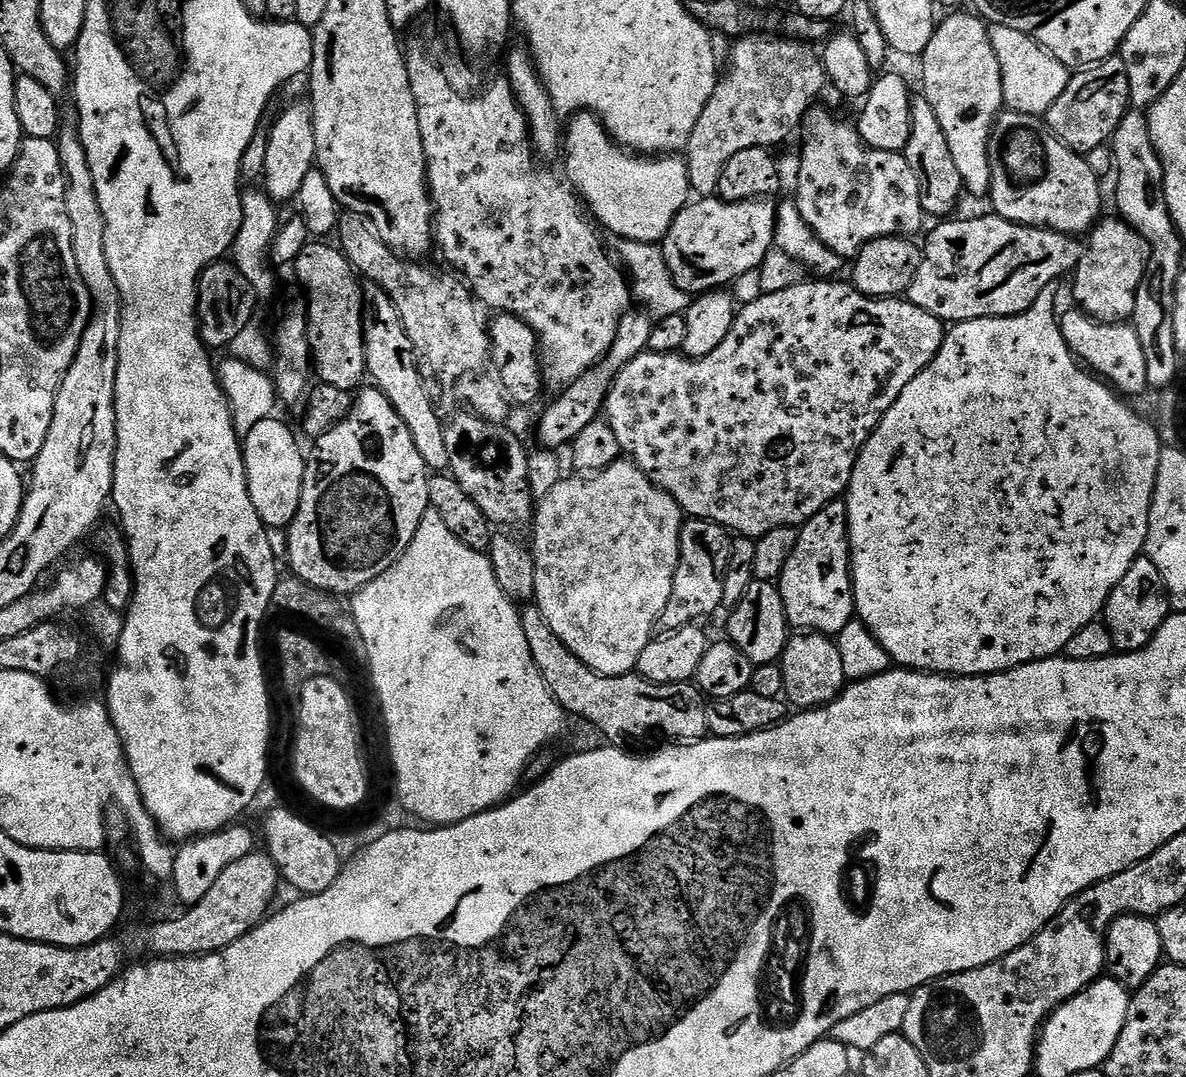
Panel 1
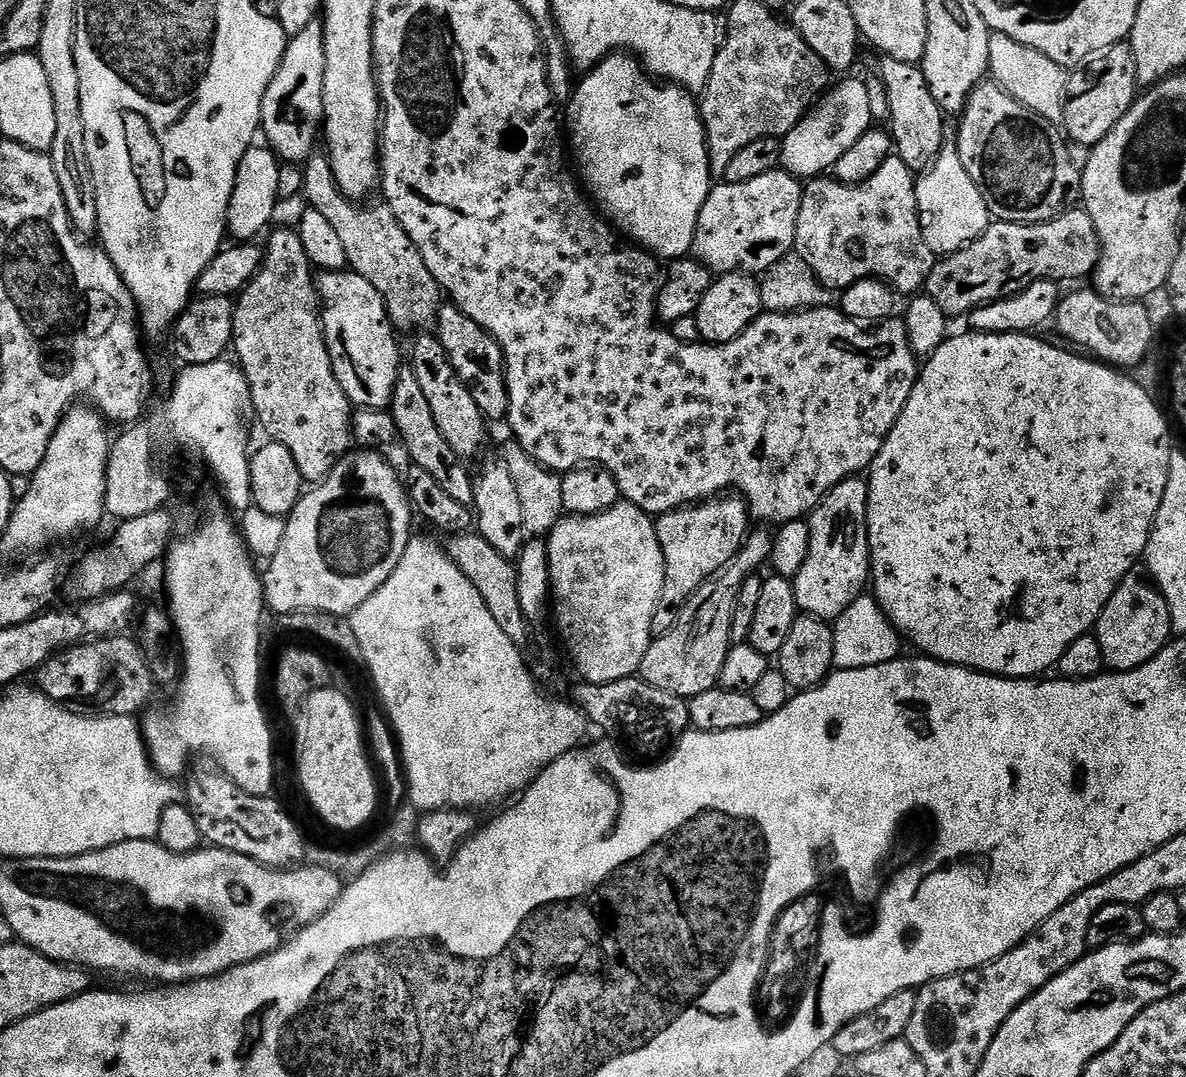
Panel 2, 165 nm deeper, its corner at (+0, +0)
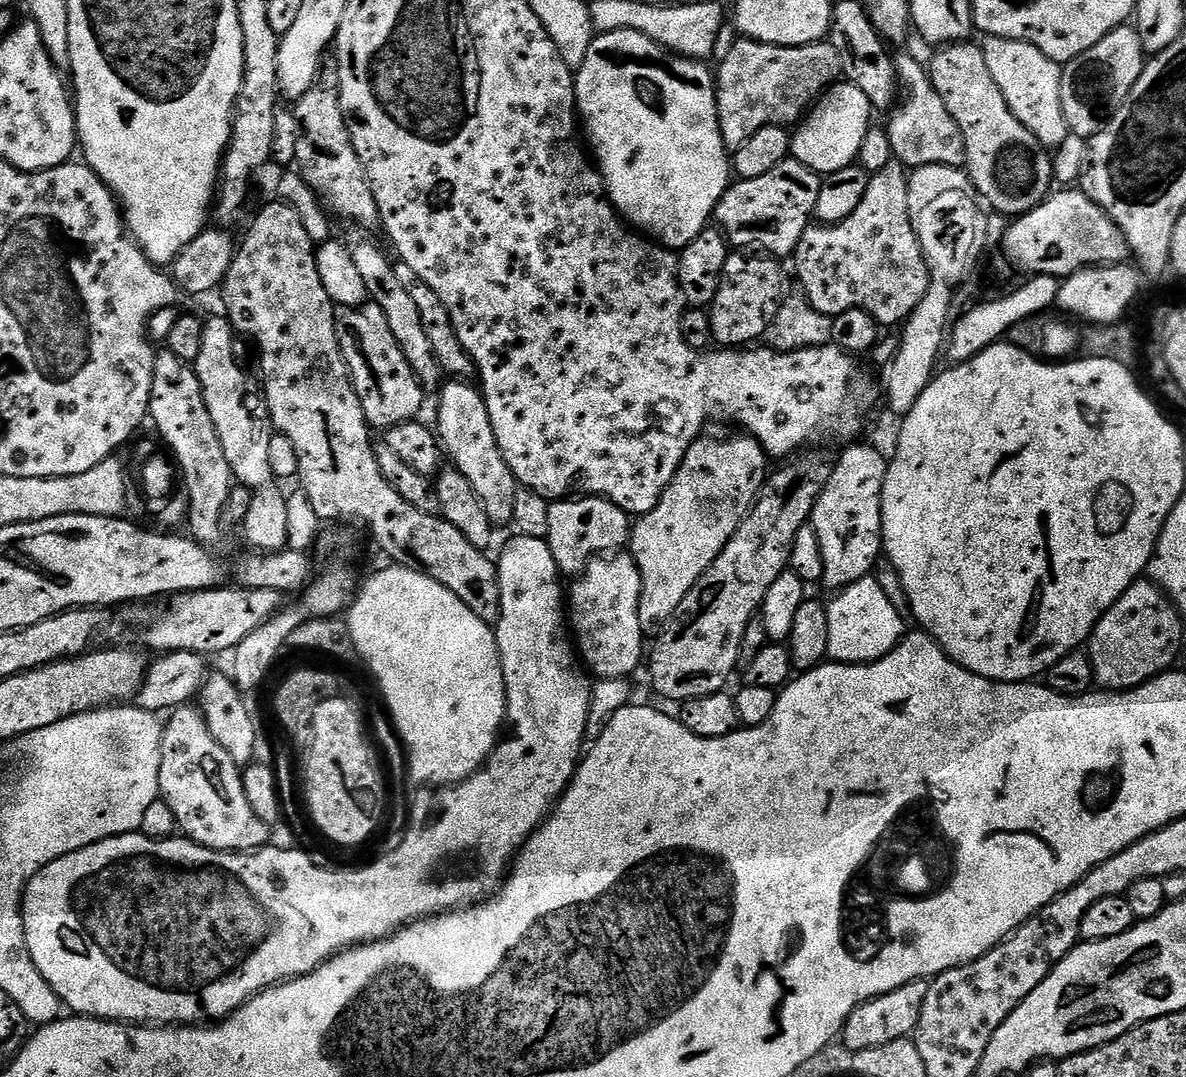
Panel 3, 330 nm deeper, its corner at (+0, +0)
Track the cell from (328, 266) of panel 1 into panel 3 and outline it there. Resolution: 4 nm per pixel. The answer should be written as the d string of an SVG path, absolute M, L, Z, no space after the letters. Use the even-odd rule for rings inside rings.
M367 302L347 309L339 317L336 329L344 361L348 363L348 374L369 425L373 429L387 430L407 420L417 419L421 415L420 407L424 404L426 393L416 381L402 350L398 350L398 342L380 307Z

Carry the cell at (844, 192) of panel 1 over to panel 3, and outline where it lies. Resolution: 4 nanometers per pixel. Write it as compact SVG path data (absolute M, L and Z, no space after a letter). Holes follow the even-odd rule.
M893 158L888 165L883 166L877 172L871 173L868 181L868 189L866 194L862 194L862 202L858 202L858 210L854 210L854 214L850 214L850 218L846 218L837 224L822 224L819 222L813 223L802 234L802 238L798 242L794 253L794 261L796 260L796 276L800 279L802 295L809 303L812 304L814 310L820 311L824 315L835 318L838 314L842 314L846 310L866 310L876 320L877 325L885 326L884 324L903 325L908 316L923 300L923 296L928 290L928 284L931 282L931 275L928 272L927 258L924 256L923 248L920 245L919 239L916 237L915 226L911 224L911 216L909 209L909 195L907 193L909 173L906 171L905 165L899 160Z

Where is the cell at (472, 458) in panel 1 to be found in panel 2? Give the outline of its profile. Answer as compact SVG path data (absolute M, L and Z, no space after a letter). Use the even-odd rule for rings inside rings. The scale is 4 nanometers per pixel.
M420 334L413 340L416 341L412 344L410 369L426 394L427 405L434 414L434 422L438 424L438 429L454 450L454 454L459 456L461 461L471 462L488 440L489 421L484 419L482 410L478 410L474 398L470 398L470 390L466 390L466 386L458 378L439 336Z

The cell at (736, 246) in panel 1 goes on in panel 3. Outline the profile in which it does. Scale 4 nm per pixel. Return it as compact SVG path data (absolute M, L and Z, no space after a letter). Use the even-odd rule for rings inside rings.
M793 158L783 160L778 166L774 166L774 170L770 170L770 174L762 174L762 178L737 179L729 183L716 207L715 223L733 249L759 250L773 258L791 257L802 234L810 227L810 221L816 211L820 182L821 177L802 162Z

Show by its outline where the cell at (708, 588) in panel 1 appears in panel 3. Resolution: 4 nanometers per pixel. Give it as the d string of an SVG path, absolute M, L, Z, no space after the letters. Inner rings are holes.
M708 434L701 435L684 455L674 478L666 486L662 498L644 516L639 517L630 528L630 555L640 571L642 594L638 598L638 622L645 634L656 634L671 620L682 606L682 598L706 574L706 570L722 554L726 542L738 530L740 523L748 517L752 505L756 503L760 489L764 487L769 475L770 457L753 436L739 434L728 436L725 440L711 440Z

